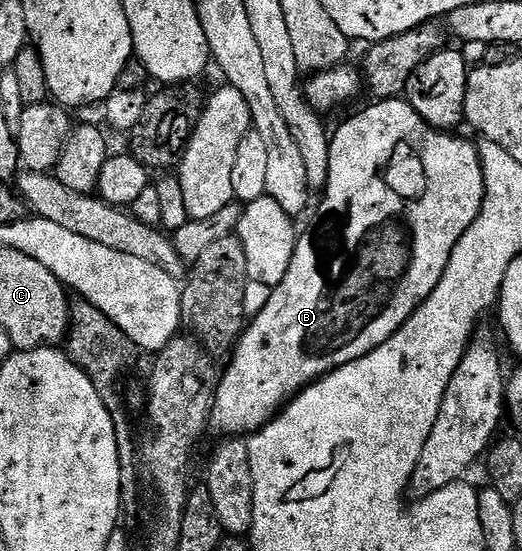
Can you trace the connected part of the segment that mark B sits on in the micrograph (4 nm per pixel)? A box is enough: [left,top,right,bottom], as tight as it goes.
[209,98,483,437]

